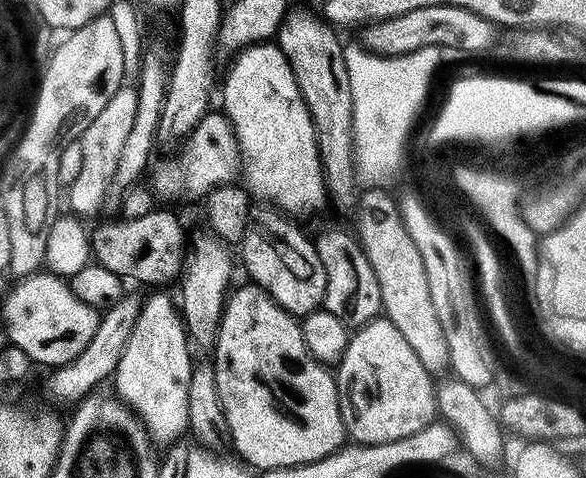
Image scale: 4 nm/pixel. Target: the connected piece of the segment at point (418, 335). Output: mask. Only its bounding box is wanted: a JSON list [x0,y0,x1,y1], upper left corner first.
[356,187,450,377]

